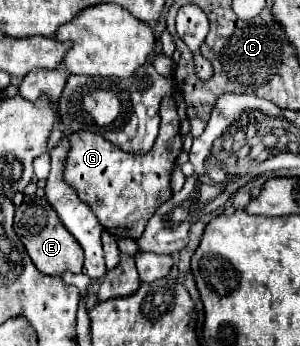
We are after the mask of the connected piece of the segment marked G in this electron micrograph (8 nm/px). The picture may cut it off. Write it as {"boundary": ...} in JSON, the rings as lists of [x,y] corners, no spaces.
{"boundary":[[[170,96],[162,98],[160,104],[160,130],[158,130],[158,138],[152,146],[150,152],[146,154],[126,154],[122,152],[118,146],[114,146],[112,142],[108,142],[106,138],[102,138],[100,134],[94,132],[74,132],[70,136],[70,152],[66,156],[64,162],[64,180],[66,184],[70,184],[78,198],[90,206],[90,210],[96,214],[98,222],[104,226],[106,232],[110,232],[116,238],[132,238],[138,240],[138,236],[142,236],[146,222],[150,220],[150,216],[172,196],[170,190],[170,174],[174,170],[176,158],[182,152],[182,136],[180,136],[180,124],[178,124],[178,114],[176,114],[176,104]]]}

